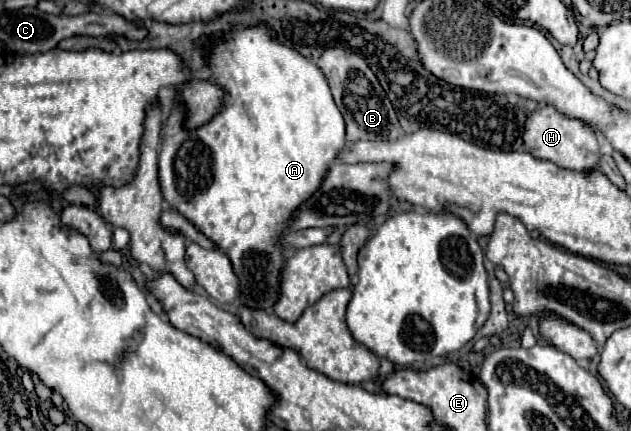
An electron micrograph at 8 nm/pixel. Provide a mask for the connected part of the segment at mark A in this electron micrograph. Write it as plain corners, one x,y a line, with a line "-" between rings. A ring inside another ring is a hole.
263,24
253,26
253,28
245,28
245,30
237,30
237,32
233,32
233,36
229,40
223,40
221,44
211,44
209,66
213,70
213,82
227,90
225,108
209,124
205,124
205,126
201,126
197,130
183,130
185,108
183,108
181,102
175,102
175,108
173,108
169,120
167,120
167,126
165,126
163,146
161,146
161,154
159,154
161,192
163,192
165,202
175,212
185,216
199,232
203,232
213,244
217,244
217,248
221,248
227,254
227,258
231,260
233,272
235,272
235,276
239,280
239,300
241,300
241,304
247,306
247,308
253,308
253,310
271,312
271,308
277,304
277,300
281,296
281,268
285,264
285,250
279,248
279,240
281,240
283,234
289,232
291,220
295,218
295,212
299,212
299,204
303,204
303,200
311,198
313,192
319,190
319,184
323,184
331,162
337,160
337,156
345,148
345,122
343,122
343,116
341,116
339,108
333,102
333,96
329,92
329,86
327,86
327,80
325,80
323,72
319,72
319,68
311,60
307,60
305,56
299,56
299,52
279,44
271,36
271,32
267,32
267,28
263,28

